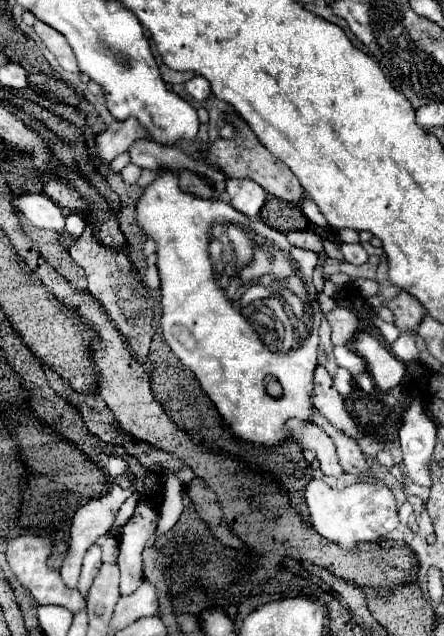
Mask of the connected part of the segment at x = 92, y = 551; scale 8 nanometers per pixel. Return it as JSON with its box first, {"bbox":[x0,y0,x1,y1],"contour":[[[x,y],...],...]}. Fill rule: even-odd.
{"bbox":[77,544,101,600],"contour":[[[95,544],[89,548],[89,552],[85,554],[85,560],[83,560],[83,570],[81,570],[81,580],[79,580],[79,586],[77,590],[83,594],[83,598],[87,600],[87,590],[95,578],[95,574],[99,572],[101,568],[101,548]]]}

